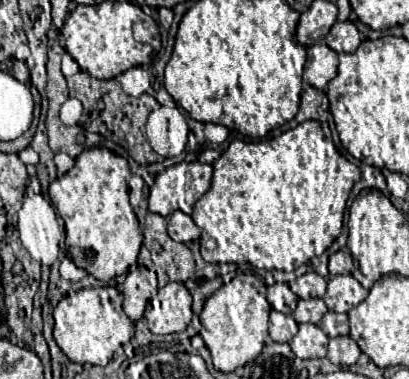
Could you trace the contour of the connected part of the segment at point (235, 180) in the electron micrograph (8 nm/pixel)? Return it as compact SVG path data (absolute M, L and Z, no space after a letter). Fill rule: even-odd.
M306 120L272 139L252 142L236 138L212 166L212 188L194 204L192 212L192 220L202 228L202 258L206 262L248 262L256 268L284 272L296 270L330 248L342 230L350 190L360 180L360 168L336 150L328 126L318 120Z

